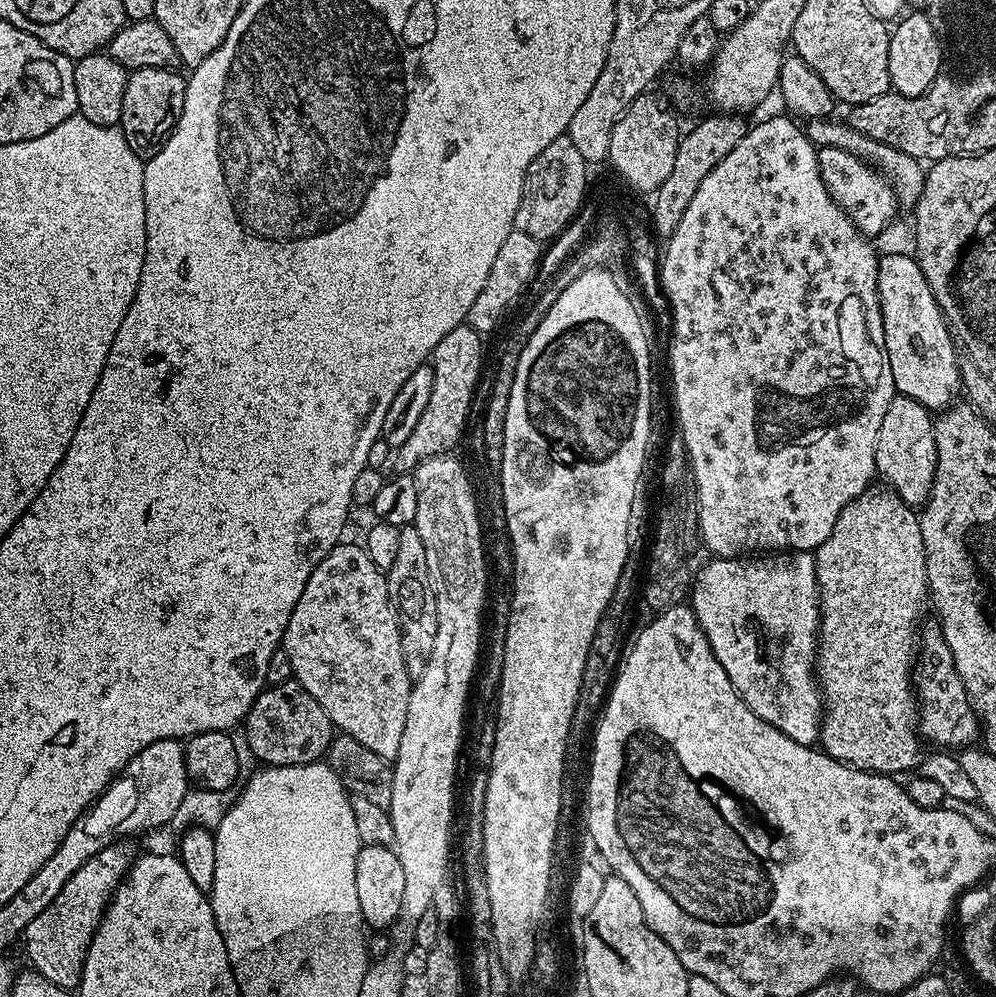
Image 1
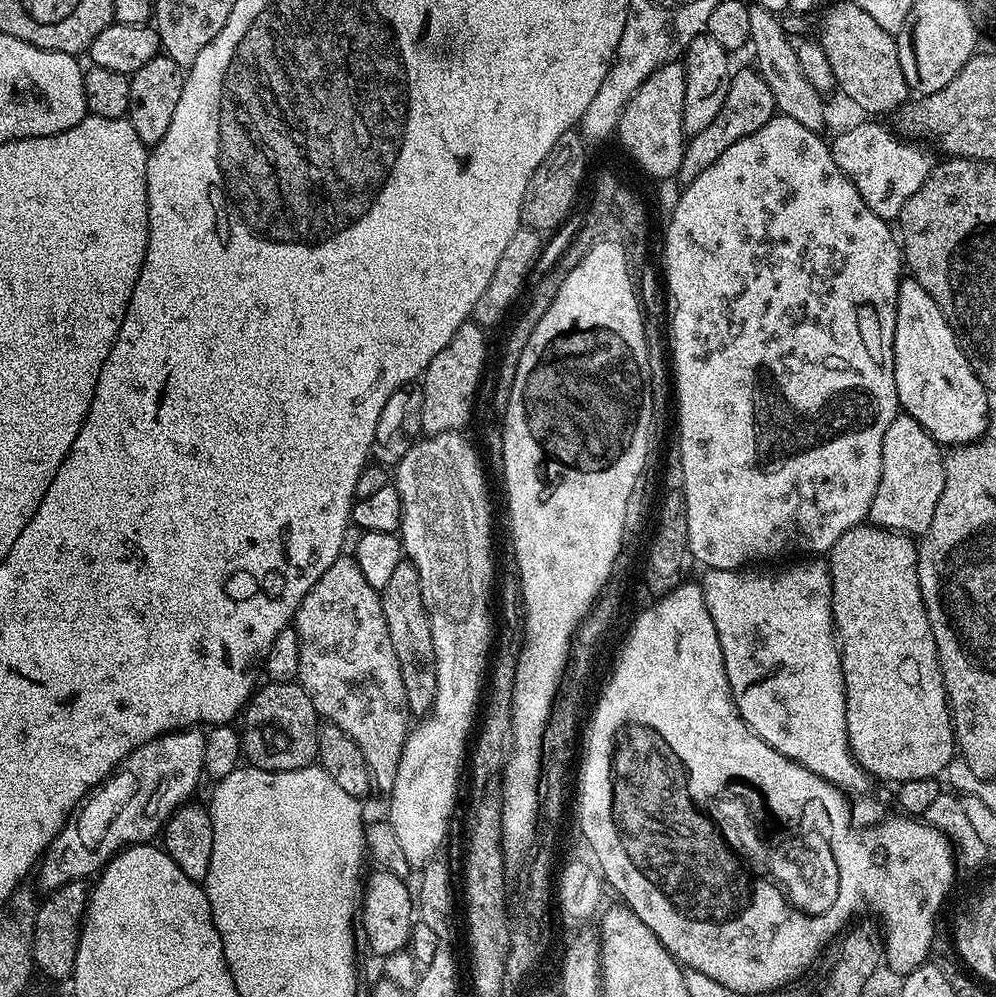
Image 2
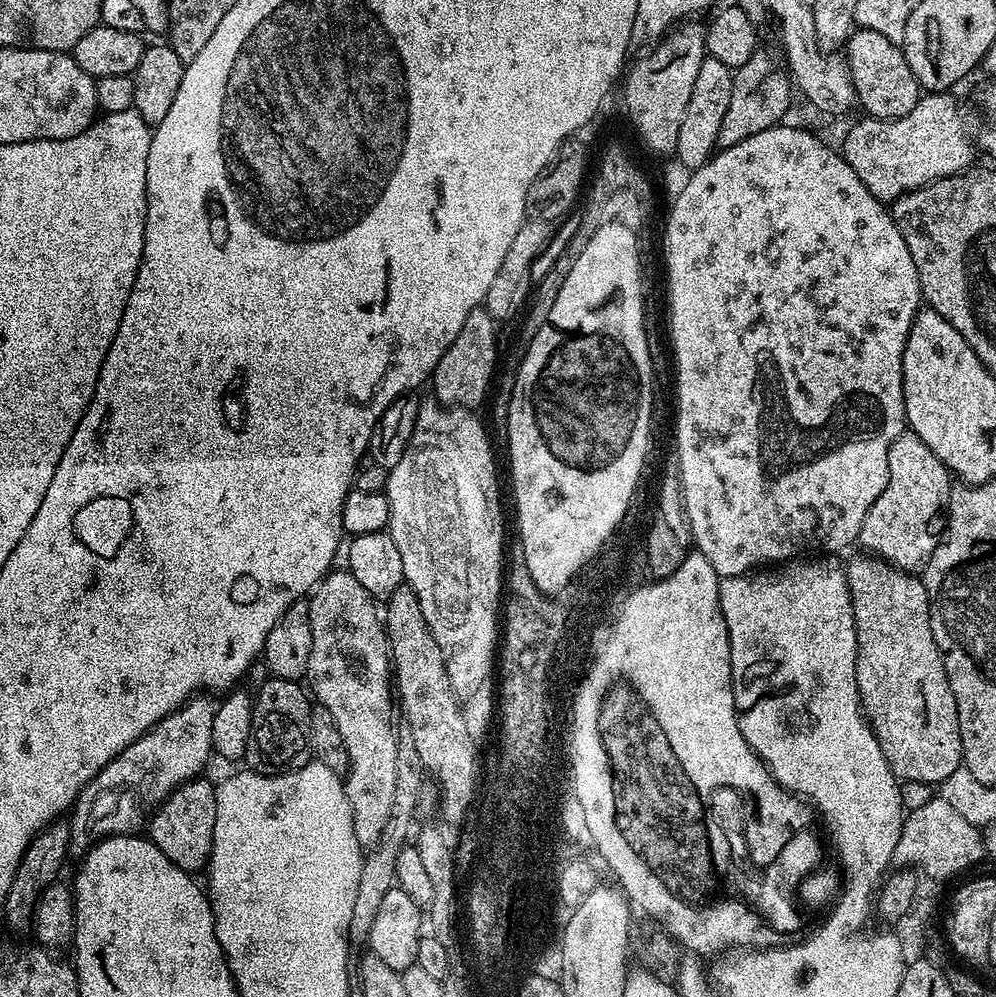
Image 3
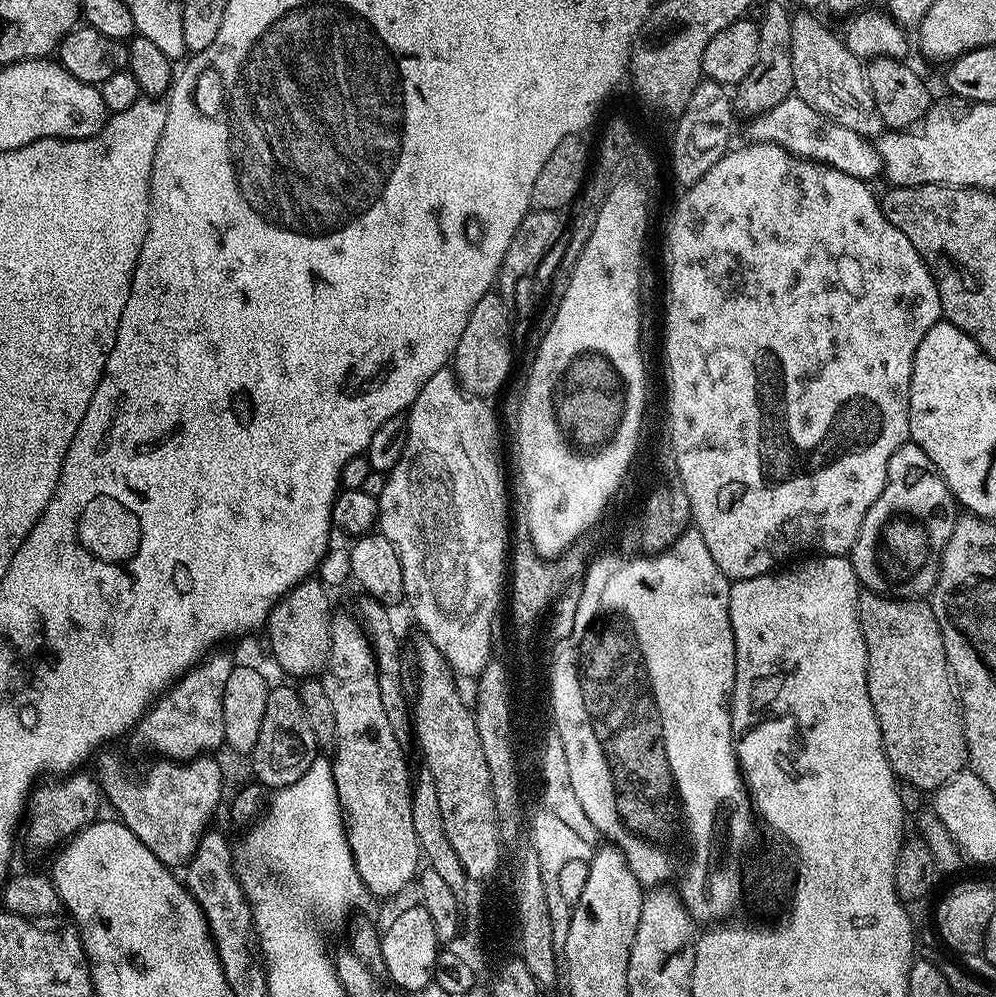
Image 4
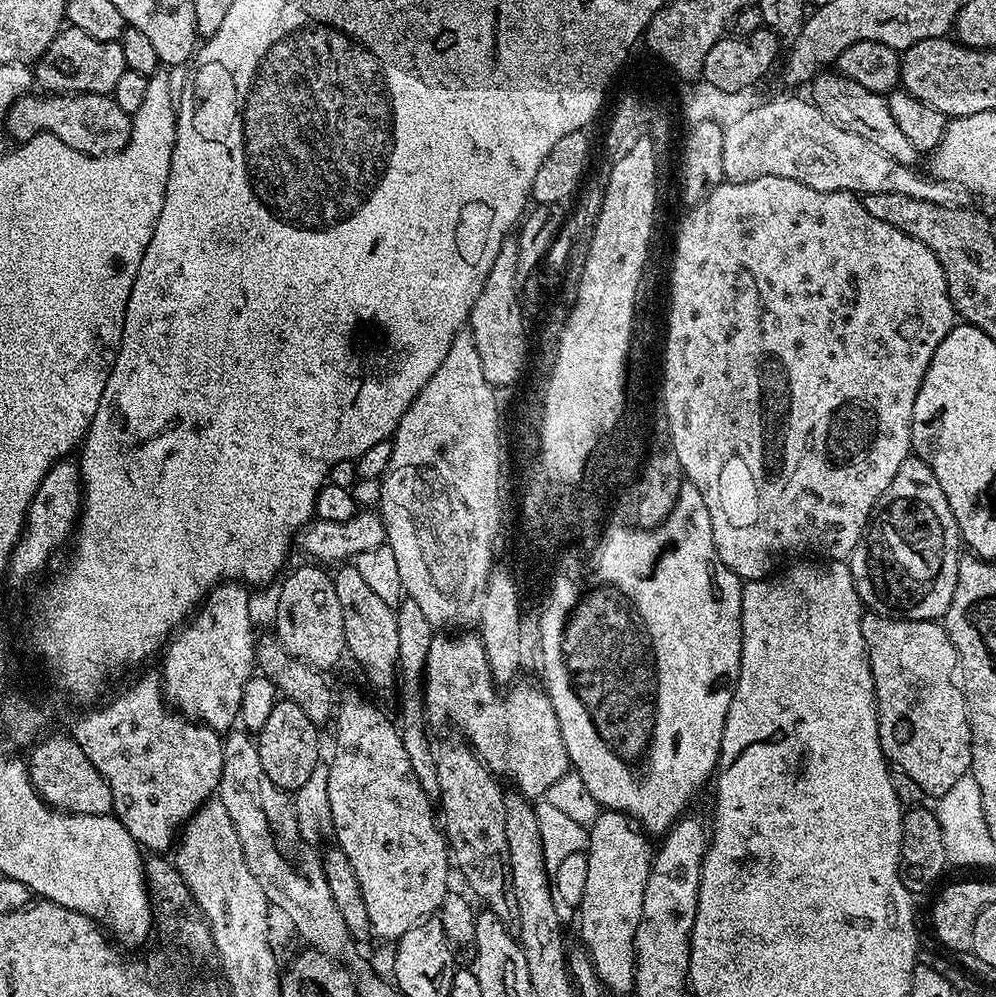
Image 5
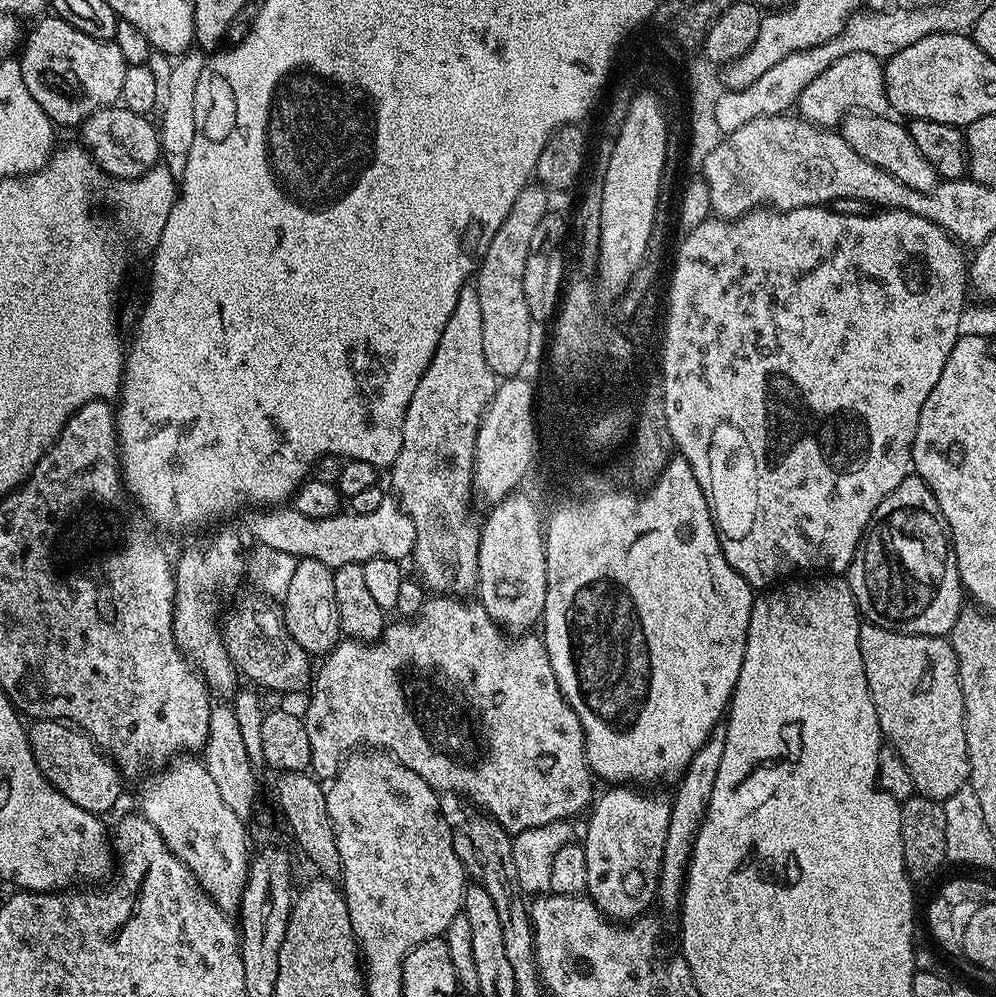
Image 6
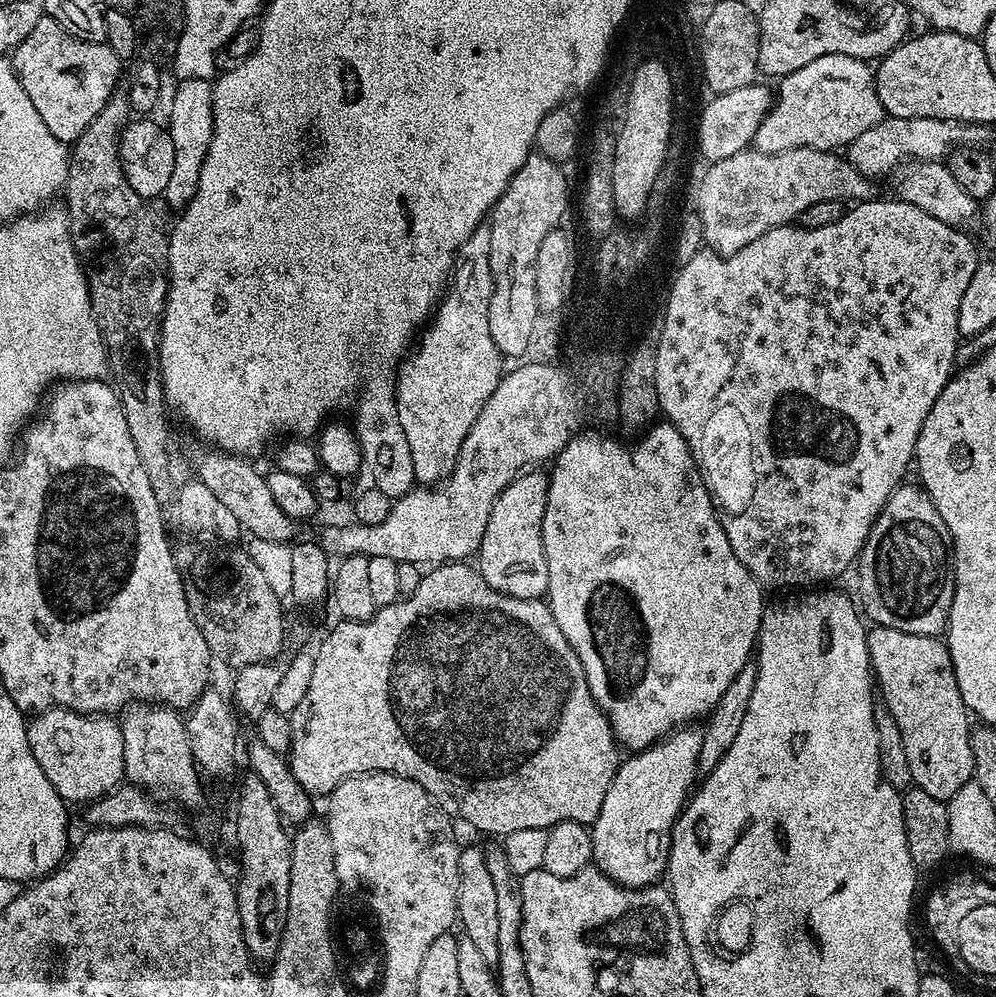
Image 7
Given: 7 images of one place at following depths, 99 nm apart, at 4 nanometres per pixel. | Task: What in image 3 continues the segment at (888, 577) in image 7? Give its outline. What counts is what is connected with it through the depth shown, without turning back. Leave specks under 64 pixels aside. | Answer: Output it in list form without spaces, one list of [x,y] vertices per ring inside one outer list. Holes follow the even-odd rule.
[[[910,430],[901,432],[888,447],[886,490],[882,490],[874,506],[866,510],[859,547],[902,572],[919,573],[930,562],[930,554],[934,554],[944,534],[953,487],[954,480],[948,467],[937,458],[934,450],[930,450],[930,446]]]

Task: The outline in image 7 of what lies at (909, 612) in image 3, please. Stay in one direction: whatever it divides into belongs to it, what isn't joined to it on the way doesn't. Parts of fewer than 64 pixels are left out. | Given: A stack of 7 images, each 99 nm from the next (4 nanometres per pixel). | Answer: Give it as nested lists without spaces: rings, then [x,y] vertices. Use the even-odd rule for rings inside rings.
[[[872,626],[868,633],[868,657],[872,663],[872,675],[878,696],[883,707],[898,724],[902,734],[902,746],[906,746],[906,762],[910,762],[910,774],[915,787],[926,790],[930,798],[947,801],[966,782],[973,779],[976,771],[974,750],[972,749],[973,729],[968,728],[970,713],[962,702],[962,694],[958,690],[958,682],[954,678],[954,666],[948,653],[948,645],[943,639],[935,636],[919,636],[906,634],[902,630]]]

